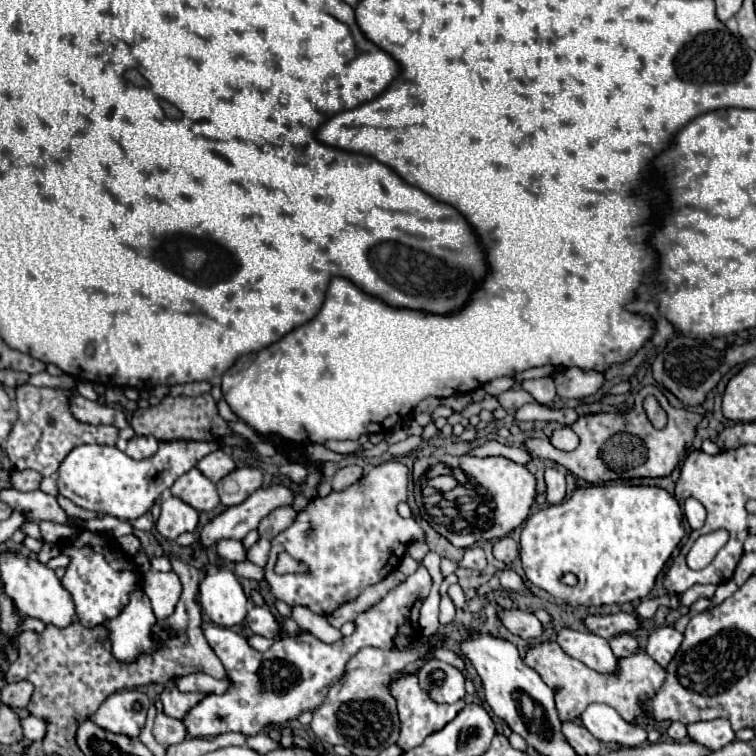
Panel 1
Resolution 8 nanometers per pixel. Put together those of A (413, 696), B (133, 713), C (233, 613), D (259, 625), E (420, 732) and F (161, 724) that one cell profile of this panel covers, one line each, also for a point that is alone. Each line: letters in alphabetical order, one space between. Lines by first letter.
A E
B
C
D
F

